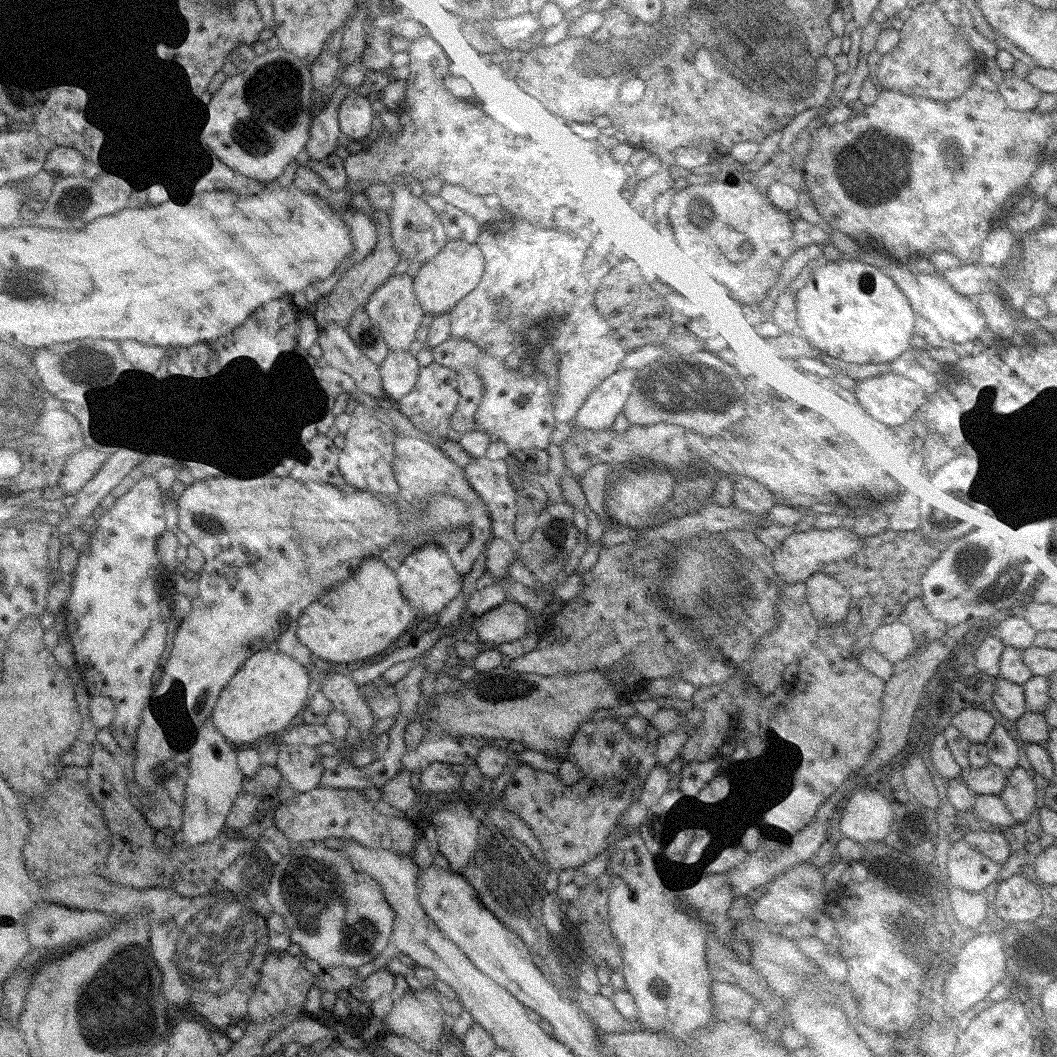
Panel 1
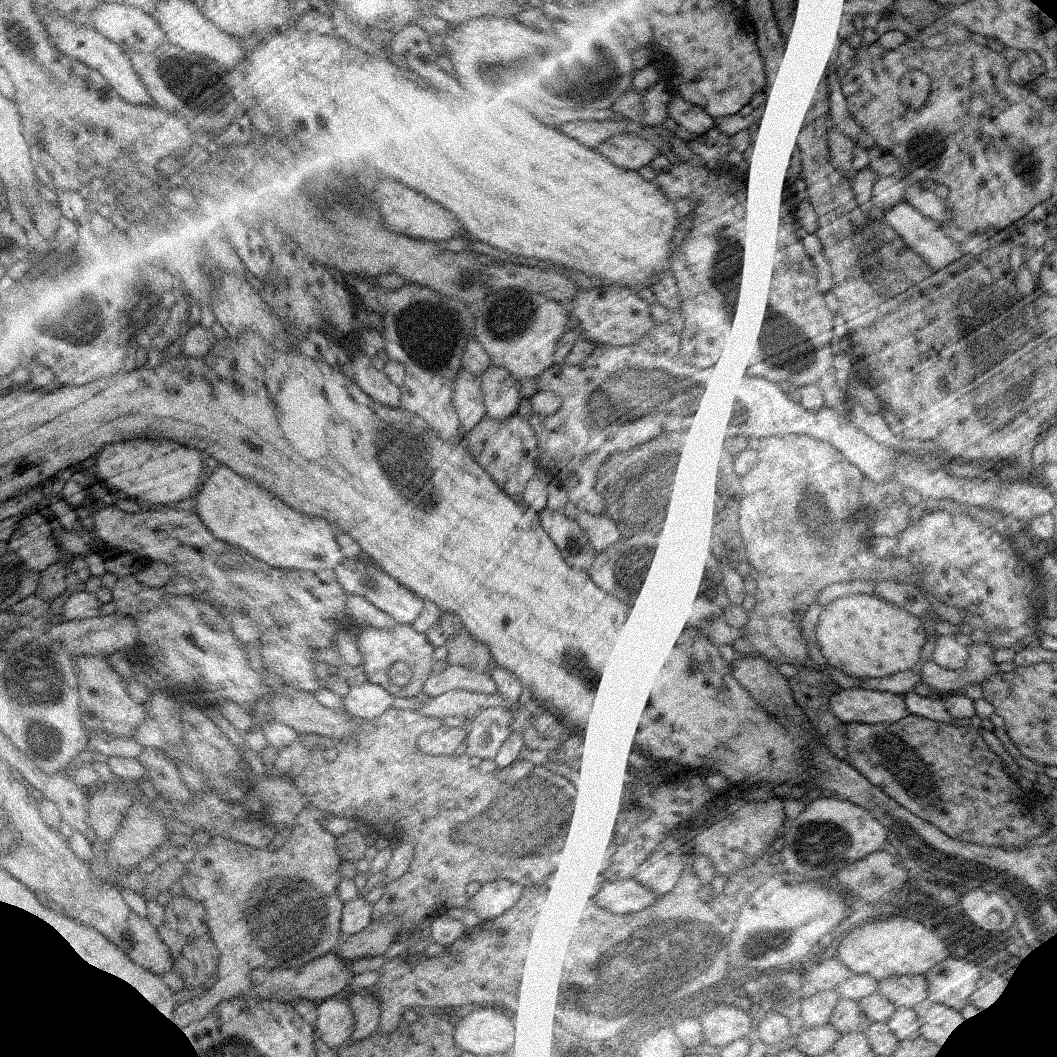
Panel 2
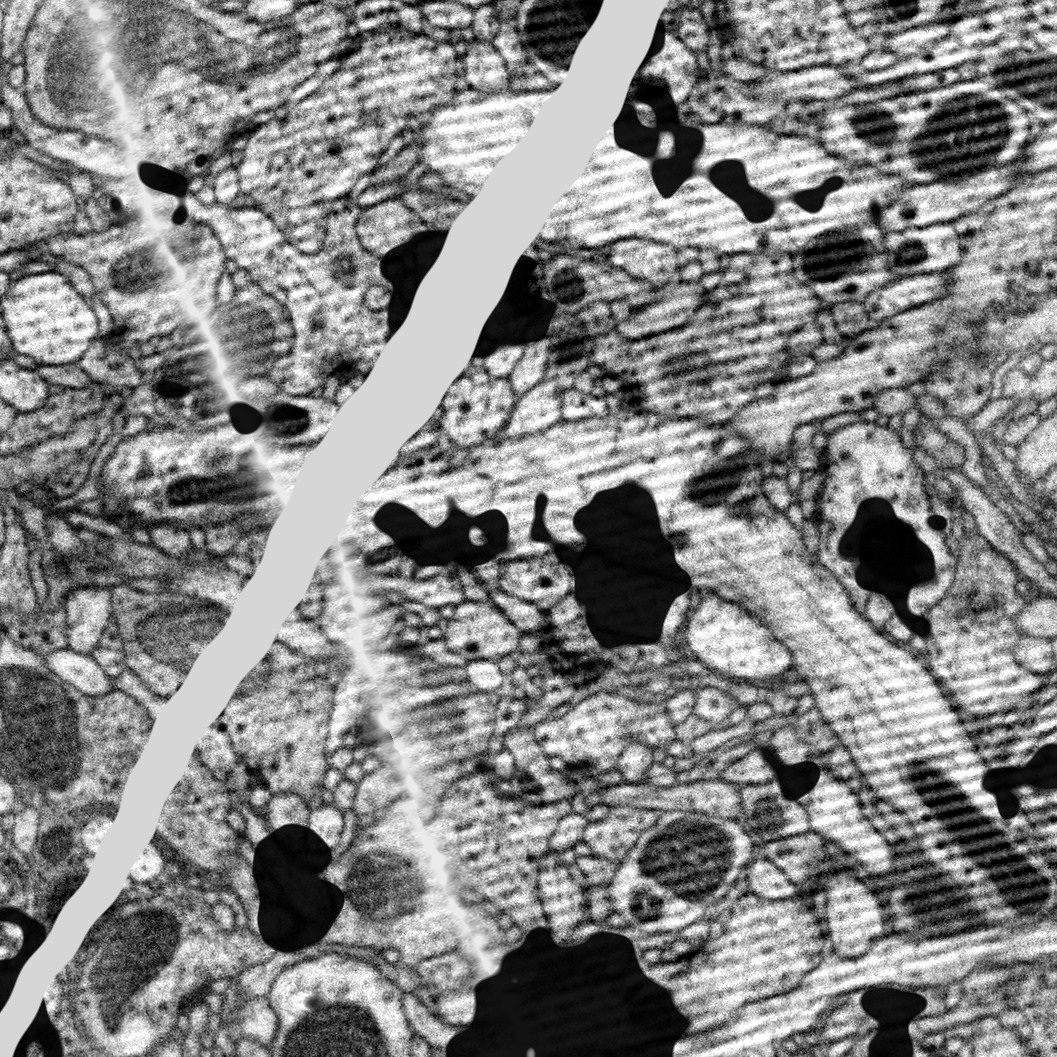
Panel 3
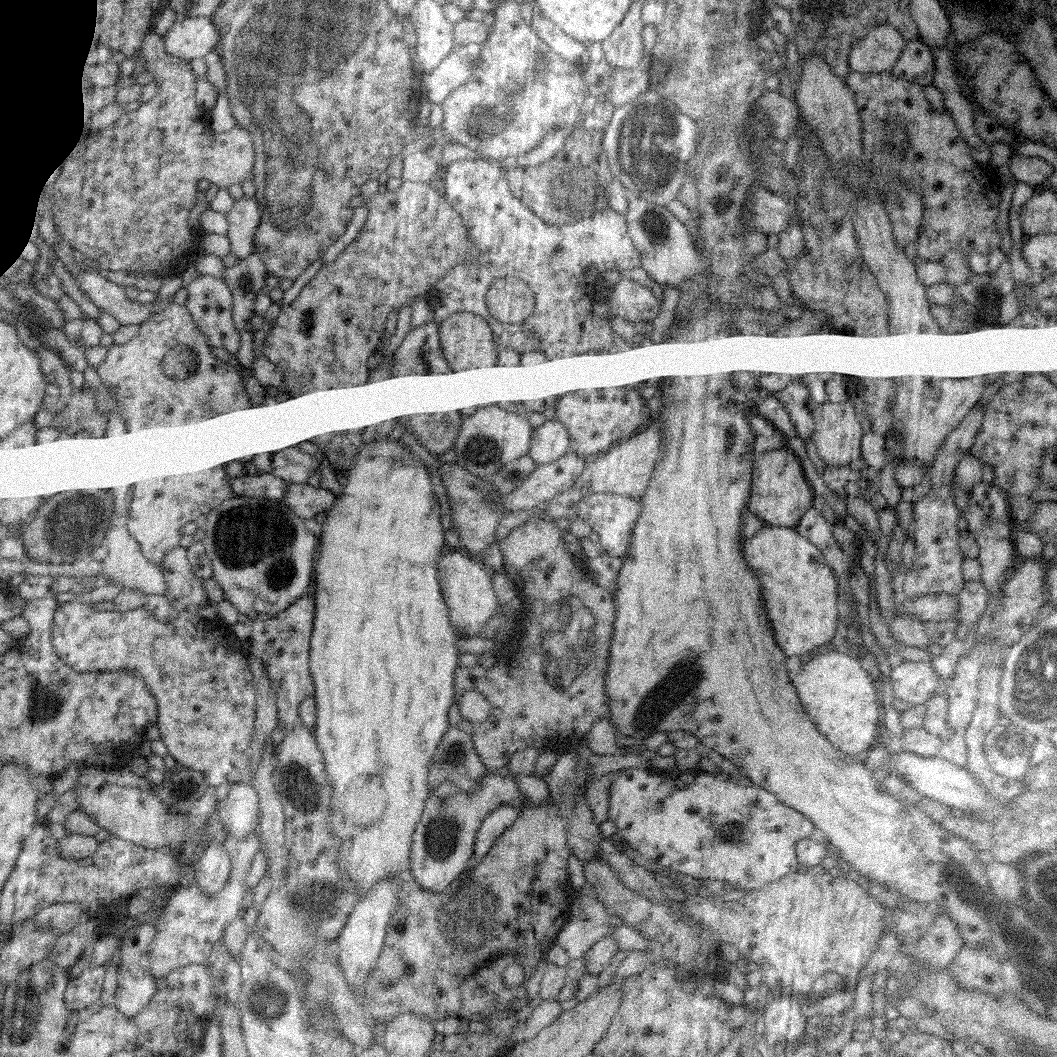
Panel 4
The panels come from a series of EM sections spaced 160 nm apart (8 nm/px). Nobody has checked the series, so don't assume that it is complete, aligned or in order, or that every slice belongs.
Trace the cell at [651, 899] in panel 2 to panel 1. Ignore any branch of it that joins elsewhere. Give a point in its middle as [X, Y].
[894, 642]

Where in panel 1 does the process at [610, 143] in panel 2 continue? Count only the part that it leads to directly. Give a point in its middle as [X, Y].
[356, 114]

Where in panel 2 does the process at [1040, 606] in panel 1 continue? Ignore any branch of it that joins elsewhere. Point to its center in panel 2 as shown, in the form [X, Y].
[907, 992]

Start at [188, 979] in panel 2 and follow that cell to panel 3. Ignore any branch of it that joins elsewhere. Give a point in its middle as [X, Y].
[446, 973]

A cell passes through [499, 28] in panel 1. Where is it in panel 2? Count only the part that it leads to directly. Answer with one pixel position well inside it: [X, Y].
[938, 250]

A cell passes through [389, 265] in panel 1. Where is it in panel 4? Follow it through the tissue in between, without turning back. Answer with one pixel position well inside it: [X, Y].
[477, 504]

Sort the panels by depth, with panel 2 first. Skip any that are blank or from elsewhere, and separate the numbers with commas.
2, 3, 4, 1

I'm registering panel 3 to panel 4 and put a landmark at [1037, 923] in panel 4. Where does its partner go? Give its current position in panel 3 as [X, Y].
[960, 855]

